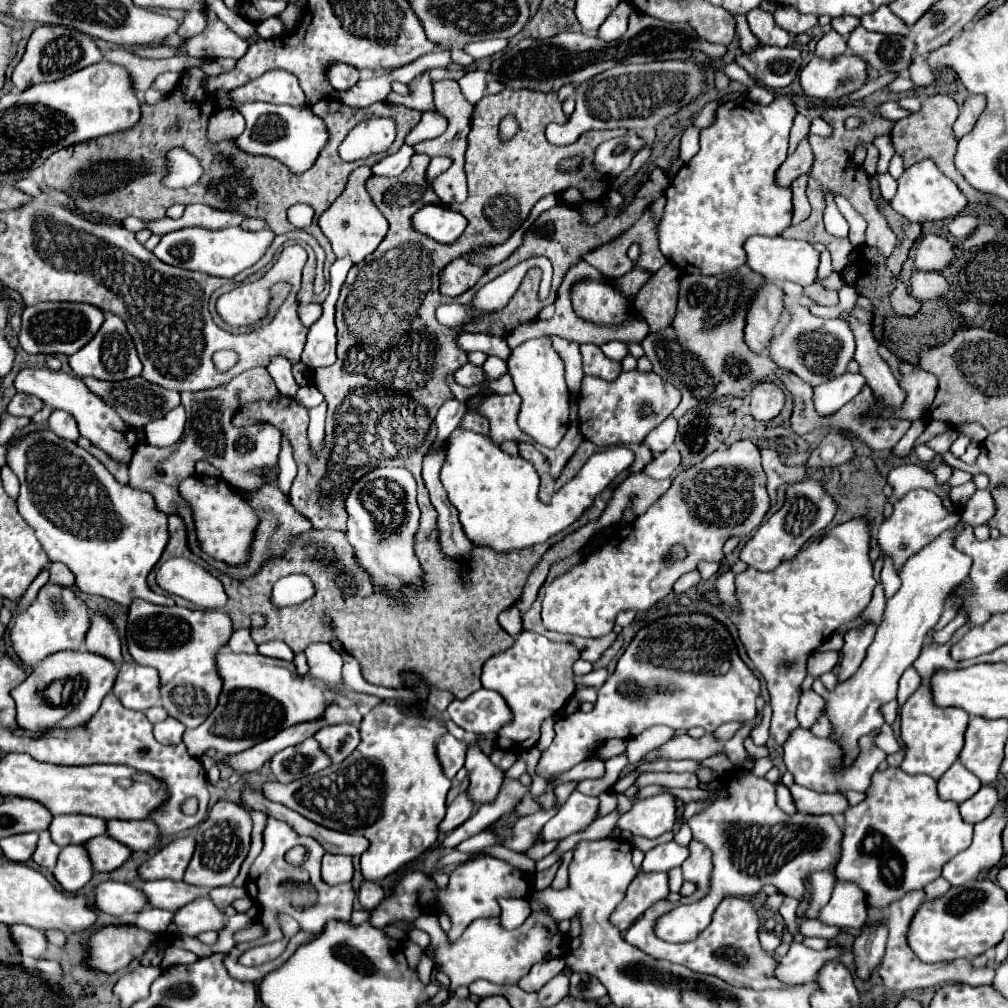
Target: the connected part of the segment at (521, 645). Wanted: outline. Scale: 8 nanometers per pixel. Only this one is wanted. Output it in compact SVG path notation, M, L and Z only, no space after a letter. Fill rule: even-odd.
M523 630L515 638L515 644L509 650L491 656L483 664L481 684L489 690L497 690L505 698L513 714L511 722L507 726L501 726L495 732L495 740L501 742L499 744L501 750L519 754L537 744L541 736L541 730L539 730L541 722L547 716L555 714L561 706L565 706L567 700L575 692L575 680L573 680L571 666L575 664L577 658L579 658L577 648L569 644L557 644L537 632Z

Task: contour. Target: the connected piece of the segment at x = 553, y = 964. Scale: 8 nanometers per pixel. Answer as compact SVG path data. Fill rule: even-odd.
M563 958L543 962L543 964L535 964L531 968L531 972L519 980L519 988L525 990L525 992L539 992L555 974L559 974L563 970L565 970L565 960Z

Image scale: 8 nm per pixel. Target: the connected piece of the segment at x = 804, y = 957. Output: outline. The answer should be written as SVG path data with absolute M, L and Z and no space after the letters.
M793 944L789 952L781 958L775 976L787 984L809 984L817 978L817 972L823 968L823 964L839 958L841 952L841 946L829 946L825 950L815 952L813 948Z

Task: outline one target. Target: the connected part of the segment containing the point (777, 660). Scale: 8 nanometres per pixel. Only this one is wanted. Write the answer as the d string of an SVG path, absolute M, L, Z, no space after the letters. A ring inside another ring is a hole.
M865 516L853 518L845 524L831 528L823 538L813 540L795 558L785 560L771 572L759 572L755 568L747 568L743 574L735 576L737 598L741 602L743 612L739 616L733 614L731 608L725 610L733 620L733 624L737 626L739 638L745 644L749 658L767 680L771 706L773 706L769 734L776 739L777 744L782 746L785 738L791 734L791 730L799 726L795 718L795 710L801 698L801 684L807 676L805 672L807 656L813 652L813 648L827 641L841 624L855 620L867 608L875 584L877 582L873 578L873 562L869 558L869 518Z

